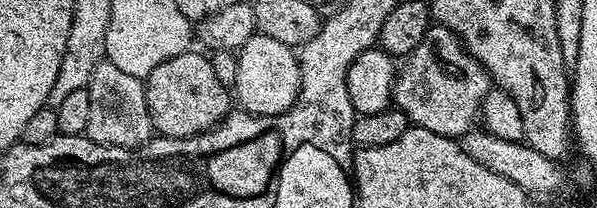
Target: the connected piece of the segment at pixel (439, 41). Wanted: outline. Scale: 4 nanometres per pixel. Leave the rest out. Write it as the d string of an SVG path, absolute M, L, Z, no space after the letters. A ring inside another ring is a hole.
M441 25L431 26L414 51L405 56L403 63L406 64L403 67L401 64L394 77L392 103L397 110L403 111L410 118L413 126L451 137L461 137L475 126L484 97L492 86L490 74L467 53L462 42L448 28Z

